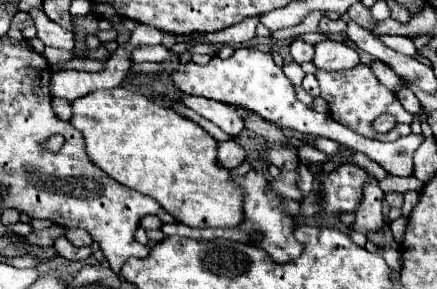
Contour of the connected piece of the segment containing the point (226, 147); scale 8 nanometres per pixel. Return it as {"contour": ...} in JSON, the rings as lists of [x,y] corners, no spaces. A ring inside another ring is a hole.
{"contour":[[[223,142],[219,144],[219,154],[217,154],[219,162],[223,168],[231,170],[231,168],[237,168],[243,160],[245,160],[245,150],[241,146],[237,146],[235,142]]]}

